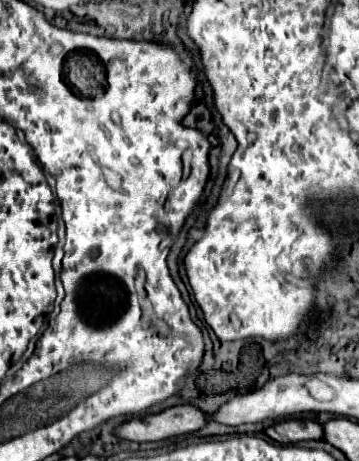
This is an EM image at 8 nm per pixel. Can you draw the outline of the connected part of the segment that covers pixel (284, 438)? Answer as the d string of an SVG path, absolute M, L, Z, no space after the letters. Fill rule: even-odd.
M282 420L266 428L266 434L280 444L294 444L302 440L320 440L322 426L314 420Z

